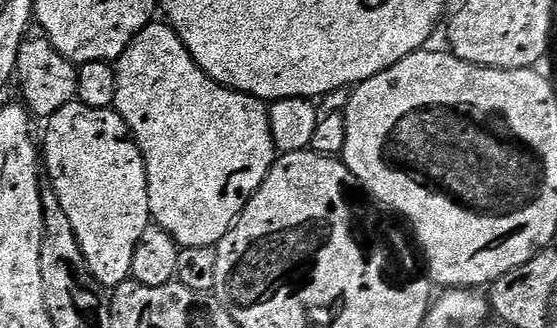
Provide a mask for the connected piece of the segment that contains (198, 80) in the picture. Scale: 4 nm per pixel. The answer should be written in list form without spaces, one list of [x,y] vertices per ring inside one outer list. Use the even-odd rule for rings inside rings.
[[[154,20],[148,26],[144,26],[141,31],[131,40],[129,47],[121,53],[120,58],[115,63],[117,71],[117,91],[113,106],[121,119],[129,126],[129,133],[137,141],[137,146],[141,154],[145,157],[145,171],[149,181],[149,213],[152,221],[161,226],[173,237],[178,246],[216,246],[227,236],[227,232],[237,223],[237,218],[243,212],[243,208],[251,200],[251,196],[263,184],[269,169],[273,167],[275,161],[275,151],[273,148],[273,137],[269,127],[269,112],[266,103],[260,98],[252,98],[250,94],[244,94],[238,90],[231,90],[228,86],[221,86],[191,56],[191,52],[183,44],[183,40],[173,31],[172,26],[164,21]]]

